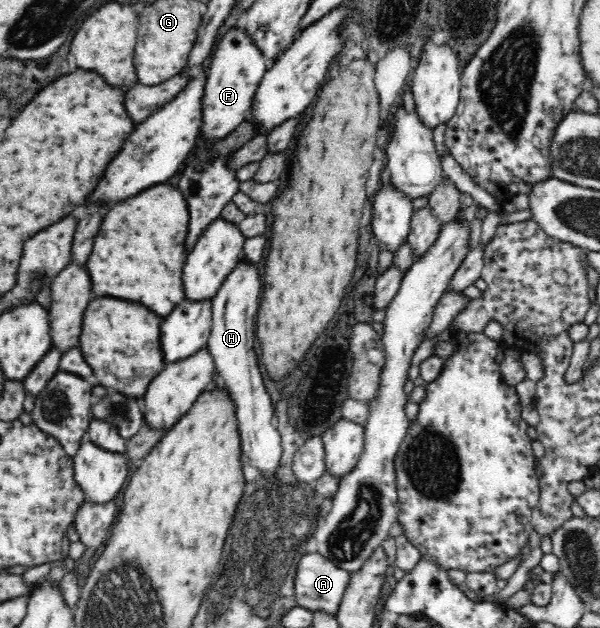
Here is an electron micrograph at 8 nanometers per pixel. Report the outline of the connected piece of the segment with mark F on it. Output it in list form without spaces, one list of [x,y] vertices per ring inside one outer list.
[[[241,25],[229,30],[221,38],[207,72],[201,104],[202,126],[199,128],[199,139],[213,146],[230,135],[239,124],[243,124],[246,121],[245,113],[250,110],[263,76],[273,66],[273,63],[268,63],[263,57],[259,48],[255,47],[253,39]]]

